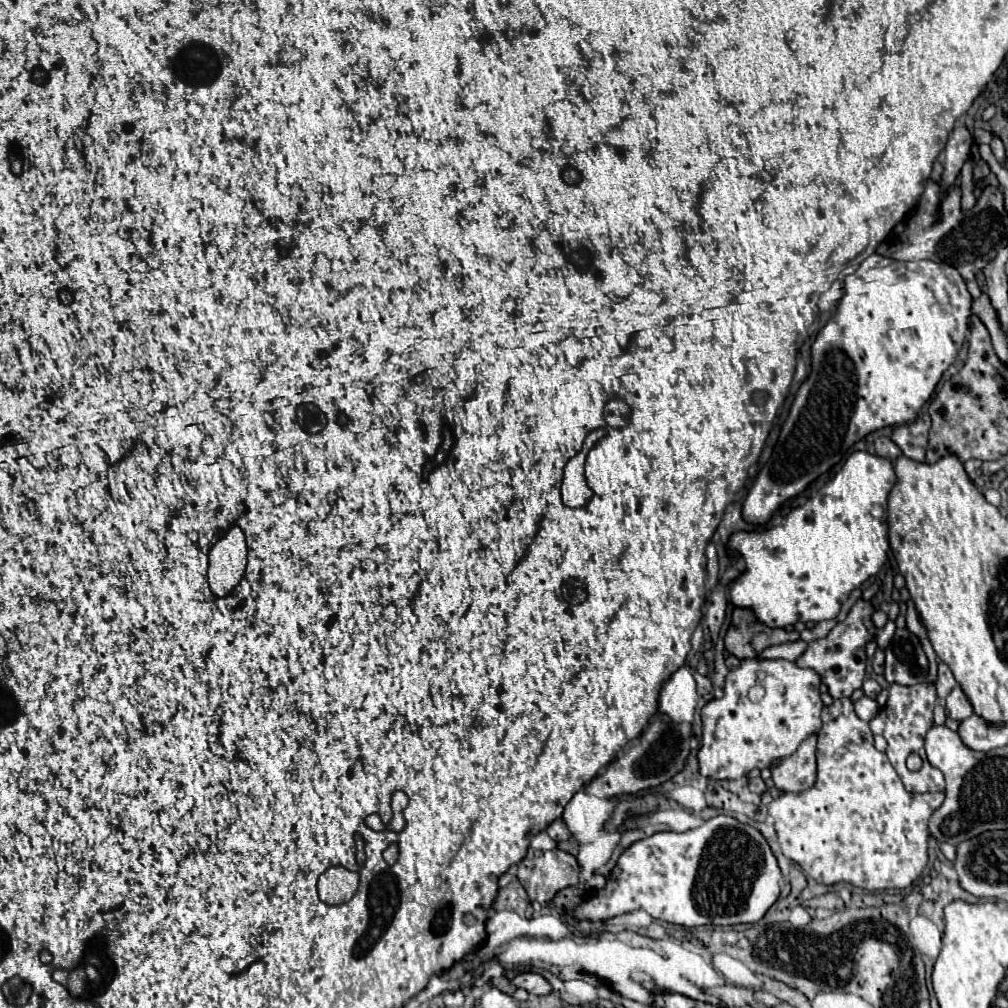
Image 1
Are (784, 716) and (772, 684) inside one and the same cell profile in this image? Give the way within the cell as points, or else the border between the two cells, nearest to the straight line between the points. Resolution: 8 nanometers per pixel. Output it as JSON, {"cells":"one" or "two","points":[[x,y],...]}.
{"cells":"one","points":[[776,711]]}

